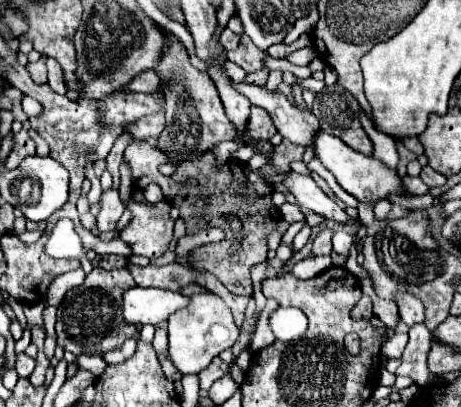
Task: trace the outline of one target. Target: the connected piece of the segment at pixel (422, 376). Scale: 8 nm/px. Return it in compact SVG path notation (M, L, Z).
M423 322L411 326L409 344L401 356L401 366L397 368L395 374L409 376L421 388L429 386L435 380L435 376L431 374L431 370L427 366L427 354L433 344L435 344L435 340L431 338L431 332L427 330L427 326Z

